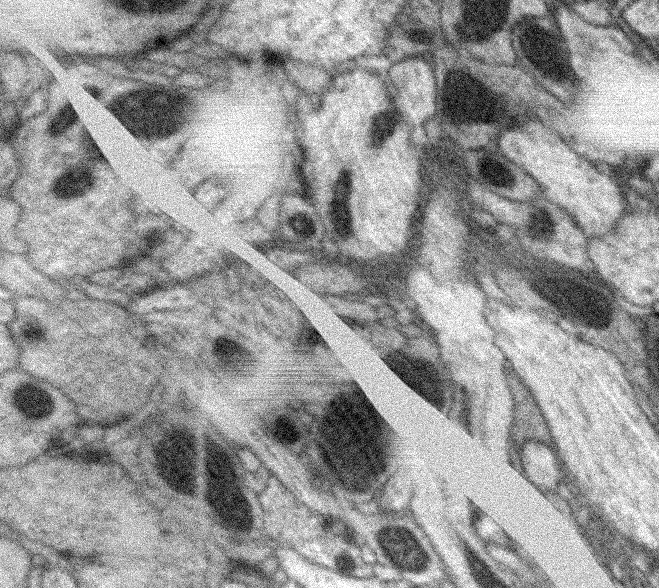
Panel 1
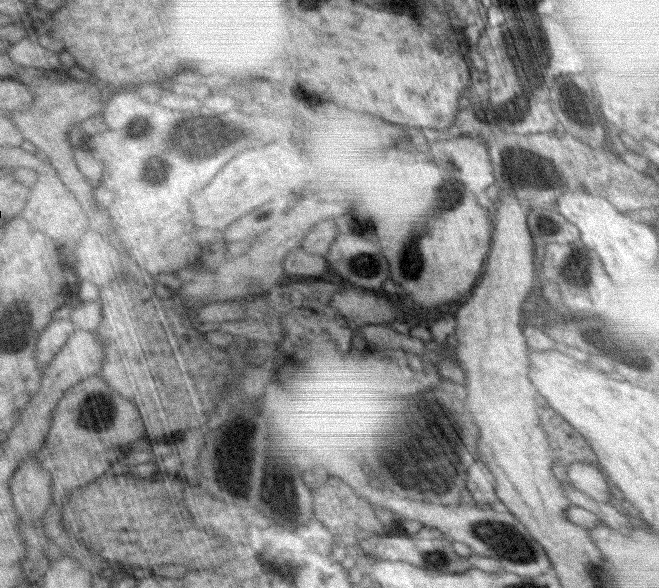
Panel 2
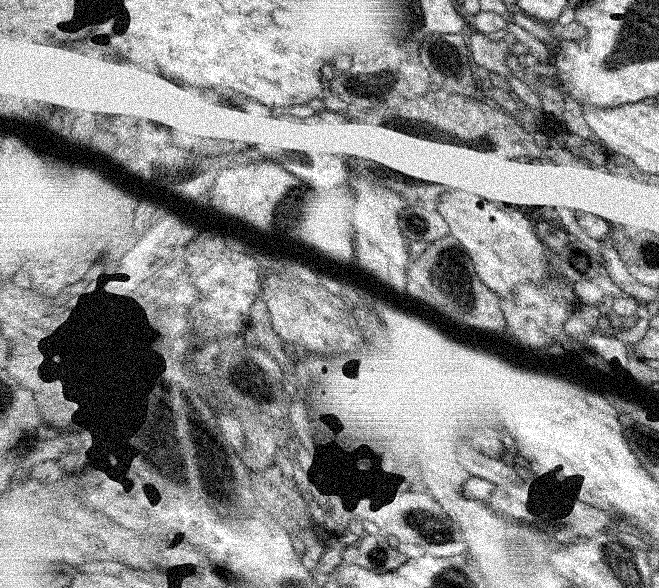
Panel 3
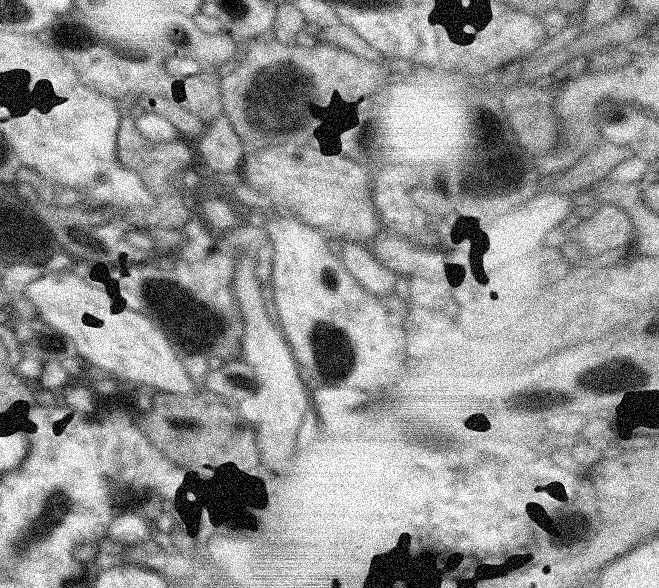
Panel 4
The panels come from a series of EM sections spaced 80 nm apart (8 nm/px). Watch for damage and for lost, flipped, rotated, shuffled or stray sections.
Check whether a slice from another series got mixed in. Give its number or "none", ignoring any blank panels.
none

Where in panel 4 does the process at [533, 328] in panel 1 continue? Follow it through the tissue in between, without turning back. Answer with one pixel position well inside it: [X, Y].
[70, 136]

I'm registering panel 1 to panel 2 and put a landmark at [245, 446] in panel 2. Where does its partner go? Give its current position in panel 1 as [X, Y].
[185, 438]

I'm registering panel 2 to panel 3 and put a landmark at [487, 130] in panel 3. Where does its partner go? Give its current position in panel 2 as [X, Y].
[610, 178]

